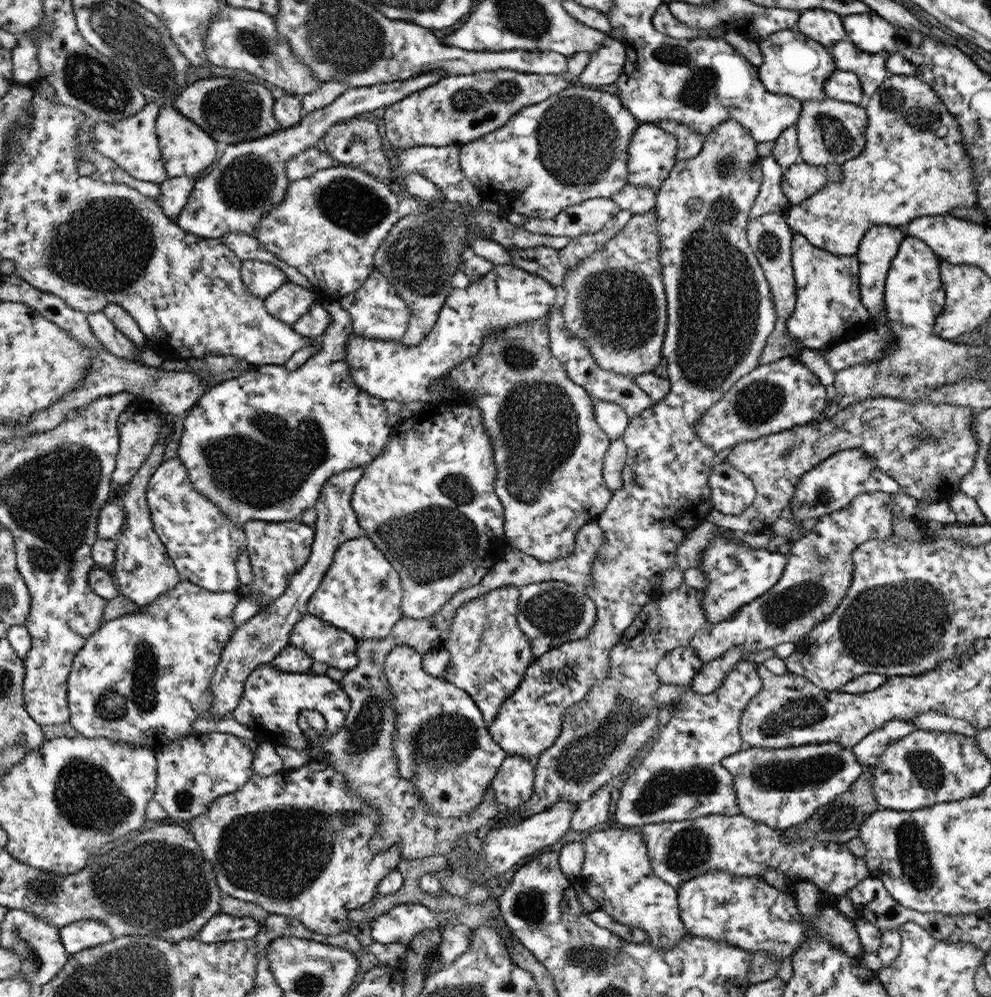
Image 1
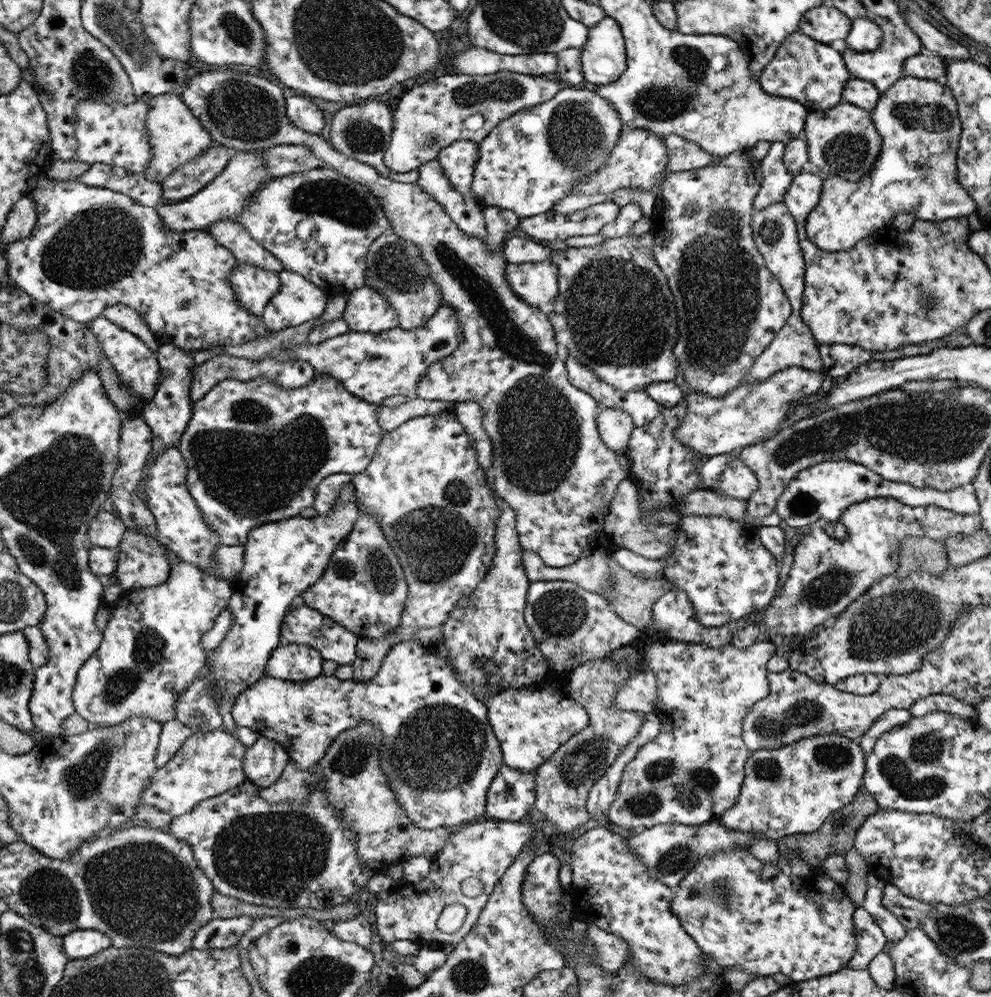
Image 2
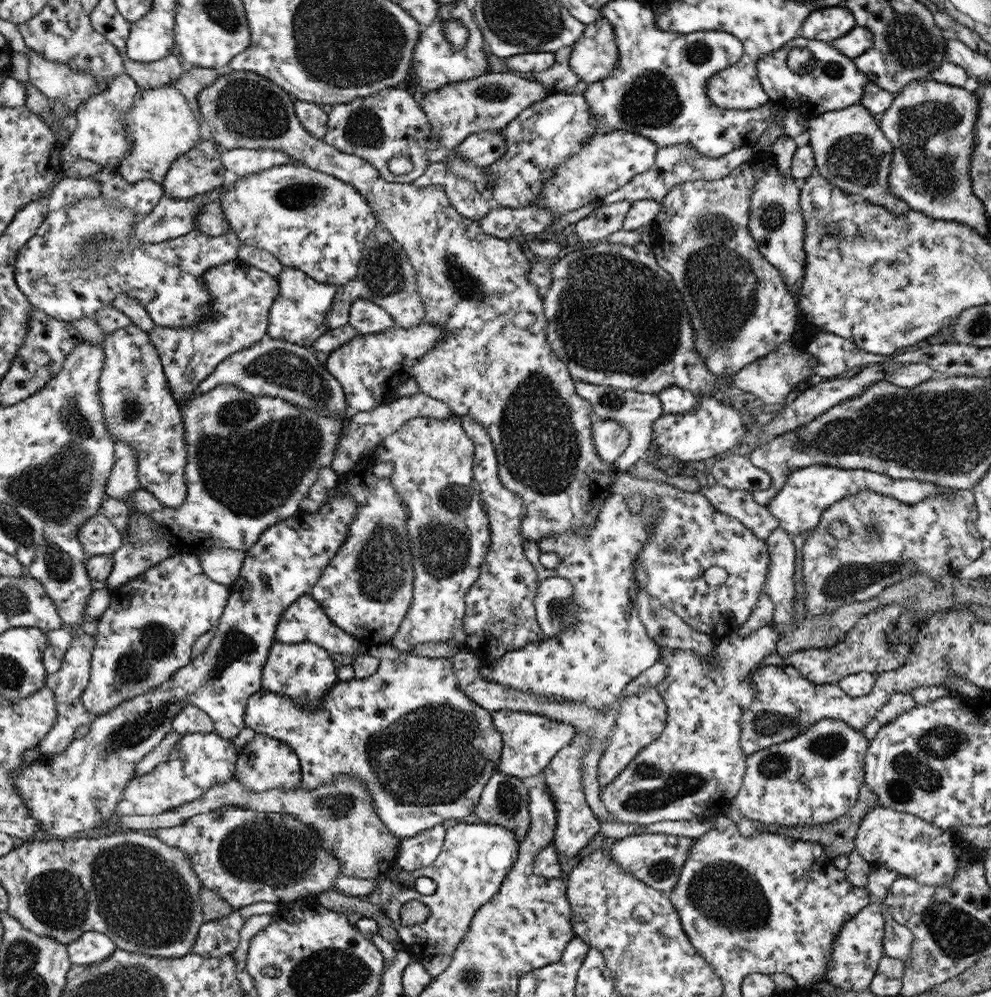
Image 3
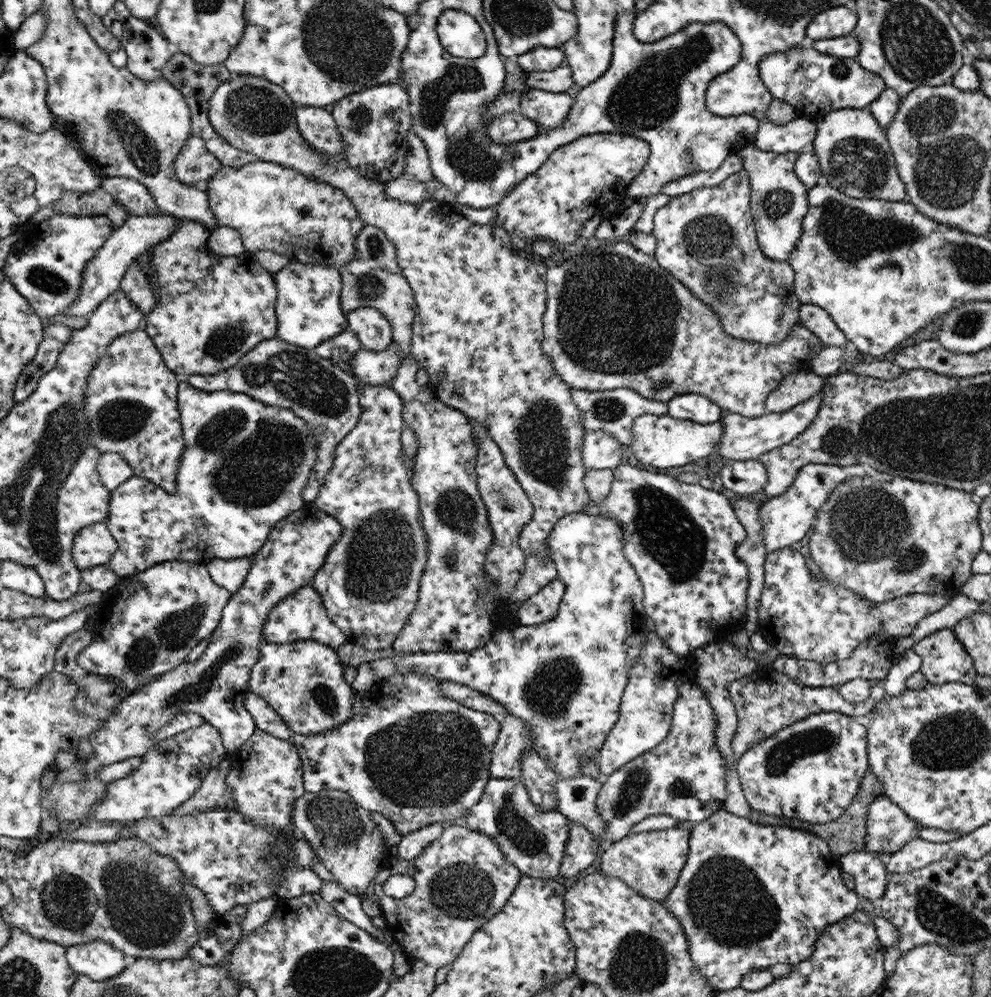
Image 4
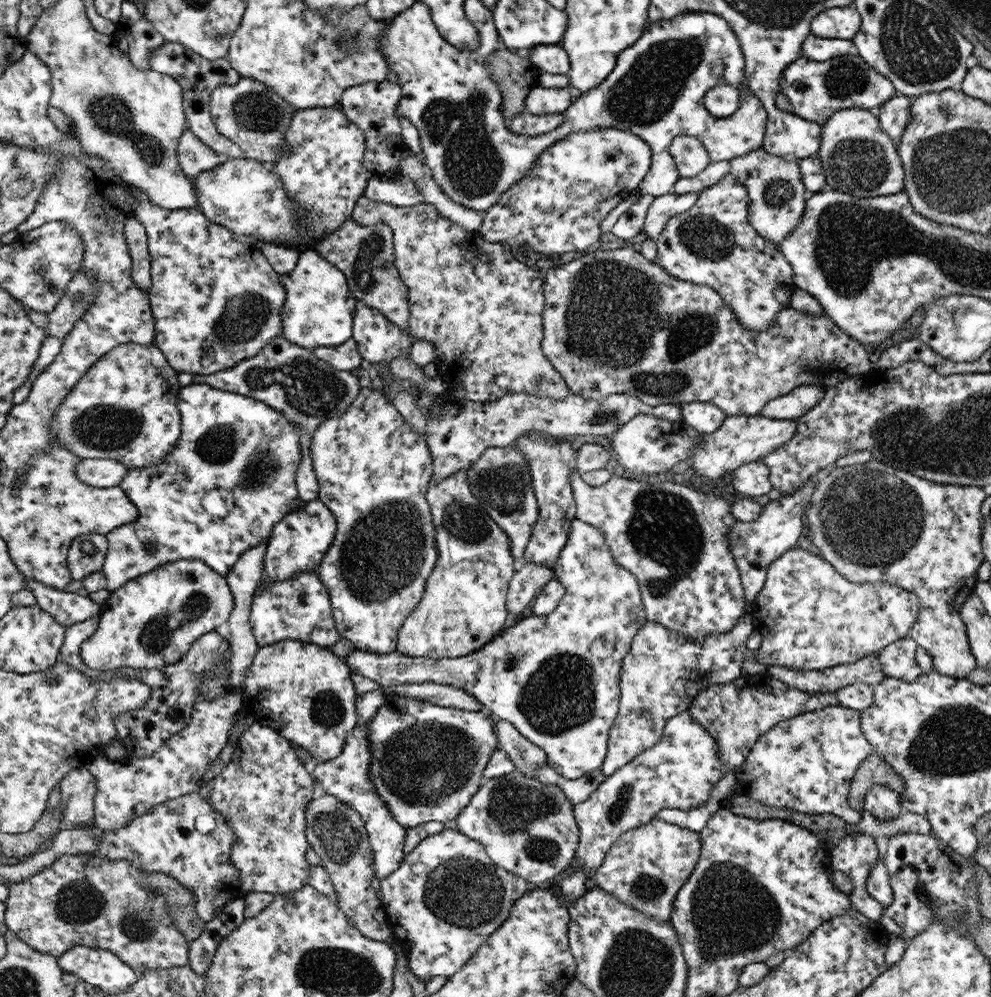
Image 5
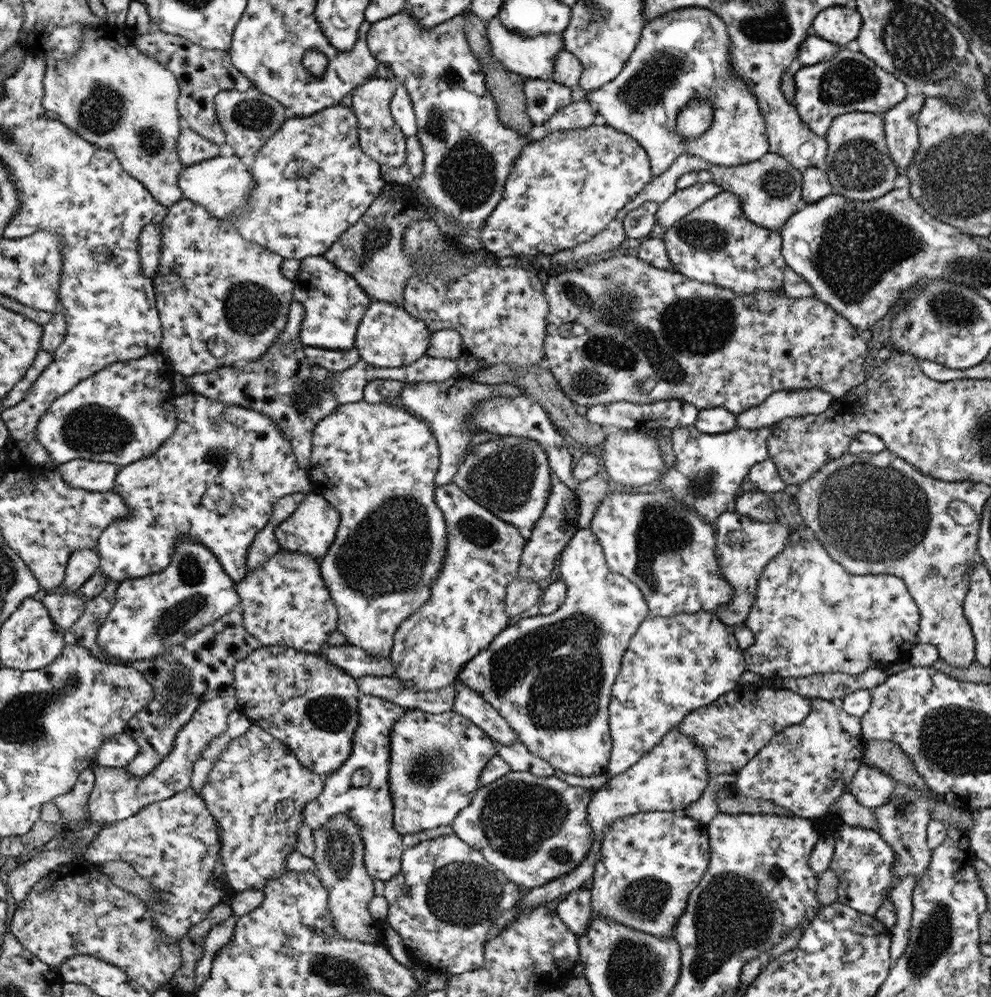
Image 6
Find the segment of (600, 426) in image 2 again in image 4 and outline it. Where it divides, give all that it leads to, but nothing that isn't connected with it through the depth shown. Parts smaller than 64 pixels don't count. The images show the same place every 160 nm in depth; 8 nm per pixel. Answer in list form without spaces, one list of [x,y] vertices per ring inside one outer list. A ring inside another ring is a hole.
[[[585,431],[582,442],[582,463],[587,469],[614,469],[621,462],[618,440],[605,431]]]

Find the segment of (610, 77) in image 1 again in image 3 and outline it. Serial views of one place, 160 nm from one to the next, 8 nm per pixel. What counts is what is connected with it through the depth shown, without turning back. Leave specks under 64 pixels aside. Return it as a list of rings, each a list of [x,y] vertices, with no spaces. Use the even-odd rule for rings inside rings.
[[[602,15],[593,23],[586,24],[582,35],[570,47],[569,68],[578,76],[581,84],[596,83],[618,66],[618,47],[614,37],[614,29],[610,21]]]

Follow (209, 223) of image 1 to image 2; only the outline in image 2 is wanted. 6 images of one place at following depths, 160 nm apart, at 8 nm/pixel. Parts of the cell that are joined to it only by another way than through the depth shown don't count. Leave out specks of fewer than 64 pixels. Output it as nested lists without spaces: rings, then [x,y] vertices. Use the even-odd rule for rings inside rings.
[[[237,151],[229,160],[225,170],[211,183],[207,183],[199,192],[188,199],[172,204],[159,204],[156,212],[162,217],[162,223],[175,232],[190,230],[206,231],[210,224],[218,220],[237,221],[243,209],[249,205],[251,197],[257,193],[262,184],[271,179],[263,164],[259,151]]]

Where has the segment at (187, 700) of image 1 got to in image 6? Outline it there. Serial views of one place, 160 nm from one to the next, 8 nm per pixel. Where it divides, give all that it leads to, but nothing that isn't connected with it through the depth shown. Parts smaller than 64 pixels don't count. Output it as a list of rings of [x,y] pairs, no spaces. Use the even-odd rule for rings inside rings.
[[[183,534],[174,544],[171,562],[163,571],[141,579],[125,579],[119,582],[114,592],[114,602],[106,620],[97,632],[97,647],[111,658],[142,662],[155,659],[175,645],[182,644],[189,636],[195,635],[203,626],[220,620],[238,606],[239,597],[234,589],[234,580],[226,575],[220,561],[205,545]]]

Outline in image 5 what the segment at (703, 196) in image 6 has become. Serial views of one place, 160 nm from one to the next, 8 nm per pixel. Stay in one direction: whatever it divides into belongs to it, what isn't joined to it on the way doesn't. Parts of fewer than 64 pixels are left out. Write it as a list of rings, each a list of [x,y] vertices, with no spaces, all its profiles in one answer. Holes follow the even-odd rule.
[[[671,192],[655,197],[642,222],[643,234],[653,240],[662,231],[668,218],[687,212],[697,201],[697,196],[699,192],[689,192],[683,195]]]

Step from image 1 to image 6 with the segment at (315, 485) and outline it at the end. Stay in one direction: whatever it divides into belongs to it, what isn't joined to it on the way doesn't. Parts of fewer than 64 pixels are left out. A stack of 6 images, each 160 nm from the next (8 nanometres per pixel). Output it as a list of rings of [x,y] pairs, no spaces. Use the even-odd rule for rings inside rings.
[[[191,392],[177,395],[174,398],[174,412],[177,414],[179,425],[175,427],[174,434],[171,435],[157,451],[152,452],[149,456],[120,467],[111,491],[115,491],[119,493],[119,496],[123,497],[123,500],[126,501],[129,507],[130,513],[123,518],[114,520],[114,522],[102,532],[101,538],[98,539],[96,551],[98,552],[98,560],[100,562],[99,571],[102,571],[102,574],[104,574],[106,578],[113,582],[120,582],[125,579],[141,579],[143,577],[153,576],[155,573],[165,570],[171,562],[170,556],[174,554],[174,544],[183,534],[190,536],[192,540],[197,540],[199,544],[203,544],[207,549],[210,549],[213,555],[220,561],[222,568],[226,571],[226,575],[231,577],[231,580],[239,581],[248,574],[246,564],[249,548],[251,547],[251,543],[253,543],[255,535],[269,522],[274,504],[277,503],[282,496],[290,495],[294,492],[307,493],[311,488],[306,469],[302,468],[301,465],[297,463],[290,441],[286,439],[285,434],[278,428],[278,425],[269,417],[263,416],[262,413],[253,412],[253,410],[249,408],[237,407],[238,406],[223,404],[216,400],[208,399],[206,396],[201,396],[199,393]],[[213,485],[220,486],[223,490],[227,490],[227,492],[231,494],[234,506],[230,508],[228,514],[216,514],[216,512],[206,510],[203,506],[200,506],[200,496],[205,494],[205,490],[207,490],[209,486]]]

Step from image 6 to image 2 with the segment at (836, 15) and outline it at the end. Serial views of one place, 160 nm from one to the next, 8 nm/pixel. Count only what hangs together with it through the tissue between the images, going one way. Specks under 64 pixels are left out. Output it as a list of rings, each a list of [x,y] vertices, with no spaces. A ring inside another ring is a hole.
[[[827,3],[819,4],[803,13],[799,19],[798,32],[823,44],[841,40],[847,36],[851,21]]]

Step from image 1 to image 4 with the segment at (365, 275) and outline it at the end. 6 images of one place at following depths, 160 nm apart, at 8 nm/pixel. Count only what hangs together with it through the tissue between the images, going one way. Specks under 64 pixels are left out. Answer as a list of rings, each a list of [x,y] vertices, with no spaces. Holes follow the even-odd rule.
[[[259,160],[240,168],[221,166],[203,188],[218,226],[231,227],[239,232],[242,244],[248,252],[269,250],[287,255],[289,262],[321,264],[323,267],[333,267],[337,270],[354,259],[357,254],[354,240],[365,226],[350,198],[341,191],[334,185],[299,174],[285,165]]]

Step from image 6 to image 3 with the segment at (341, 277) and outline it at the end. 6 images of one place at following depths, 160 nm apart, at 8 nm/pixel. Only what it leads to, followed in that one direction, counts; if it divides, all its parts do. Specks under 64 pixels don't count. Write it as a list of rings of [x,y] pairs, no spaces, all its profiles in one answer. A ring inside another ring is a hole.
[[[284,267],[277,277],[278,296],[269,310],[269,326],[266,335],[291,344],[311,348],[315,338],[328,328],[326,316],[334,302],[337,286],[315,281],[299,269]]]

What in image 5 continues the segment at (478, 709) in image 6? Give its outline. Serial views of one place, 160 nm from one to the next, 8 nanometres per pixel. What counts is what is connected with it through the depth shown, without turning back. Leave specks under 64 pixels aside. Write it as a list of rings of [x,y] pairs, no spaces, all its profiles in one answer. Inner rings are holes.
[[[496,719],[495,732],[498,734],[499,750],[505,752],[514,768],[523,776],[534,778],[544,764],[546,754],[528,741],[510,722]]]

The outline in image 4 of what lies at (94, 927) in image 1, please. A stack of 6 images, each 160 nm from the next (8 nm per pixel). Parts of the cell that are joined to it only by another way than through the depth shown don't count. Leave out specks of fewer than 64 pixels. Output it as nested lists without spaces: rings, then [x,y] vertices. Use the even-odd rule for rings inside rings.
[[[92,940],[88,943],[66,947],[69,967],[79,975],[94,981],[104,981],[125,970],[124,954],[106,941]]]

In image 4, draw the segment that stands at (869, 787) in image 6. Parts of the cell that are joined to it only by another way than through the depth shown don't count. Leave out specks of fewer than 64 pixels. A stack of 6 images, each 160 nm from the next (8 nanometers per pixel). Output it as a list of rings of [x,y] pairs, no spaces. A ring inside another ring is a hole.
[[[882,793],[869,803],[865,821],[864,850],[885,858],[918,838],[918,824]]]

